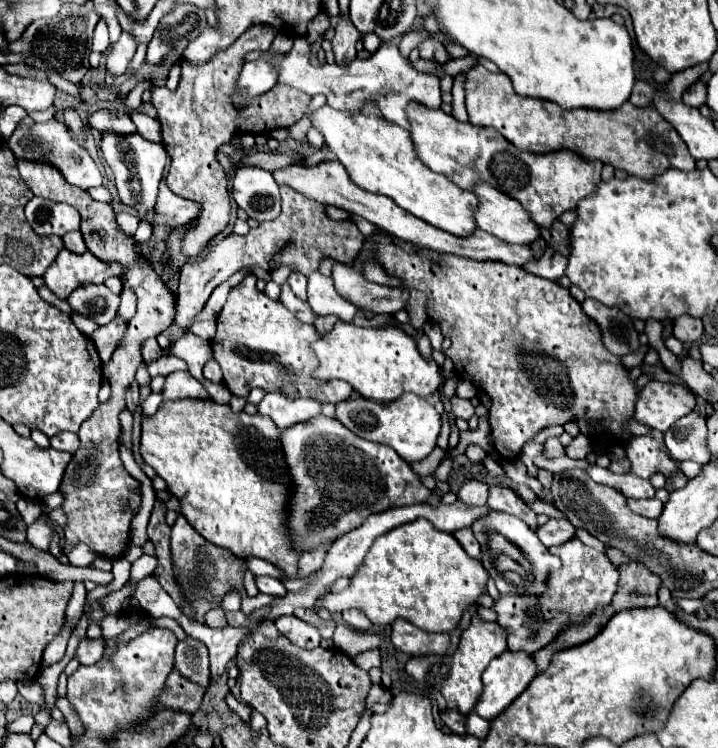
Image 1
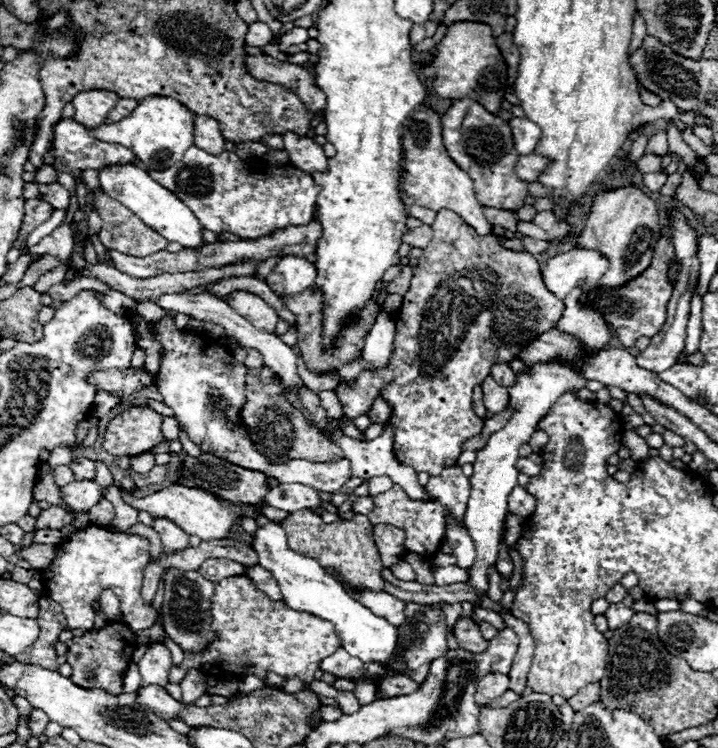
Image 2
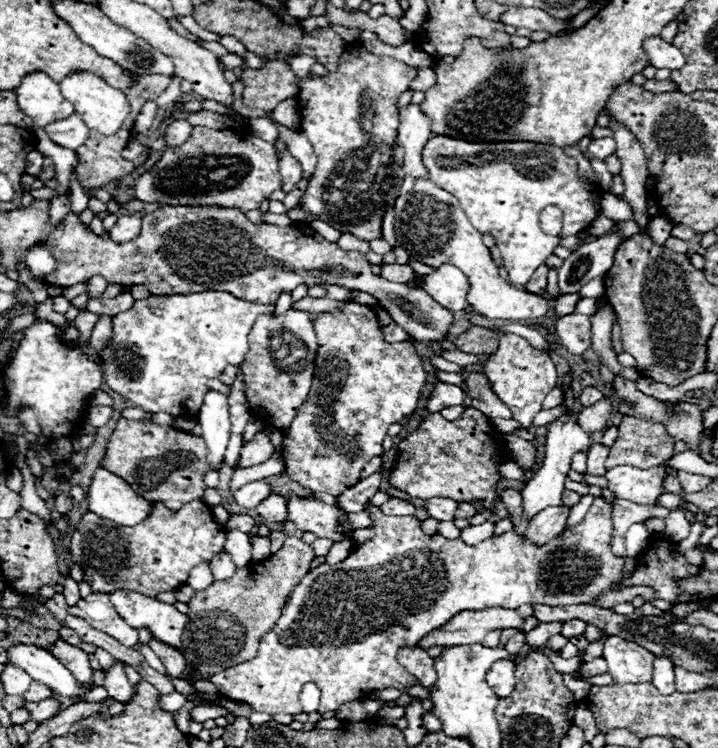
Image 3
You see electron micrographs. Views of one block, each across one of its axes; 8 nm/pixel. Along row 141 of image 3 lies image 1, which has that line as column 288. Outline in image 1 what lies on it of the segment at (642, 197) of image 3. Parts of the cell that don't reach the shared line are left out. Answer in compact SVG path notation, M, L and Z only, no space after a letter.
M292 614L280 616L280 618L276 620L276 628L278 628L286 638L290 638L292 644L296 644L296 646L300 646L300 648L312 650L312 648L318 648L318 646L320 646L322 636L320 636L318 628L316 628L314 624L308 624L308 622L304 622L304 620L292 616Z

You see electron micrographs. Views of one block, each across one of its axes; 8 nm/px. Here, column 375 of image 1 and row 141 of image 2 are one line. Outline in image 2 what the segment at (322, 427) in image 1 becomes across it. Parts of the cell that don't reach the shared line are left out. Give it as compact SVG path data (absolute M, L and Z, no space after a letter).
M458 100L442 118L442 142L448 156L474 180L474 192L482 206L510 212L524 206L524 198L530 196L528 182L516 176L518 152L514 150L512 128L506 120L482 110L478 102Z

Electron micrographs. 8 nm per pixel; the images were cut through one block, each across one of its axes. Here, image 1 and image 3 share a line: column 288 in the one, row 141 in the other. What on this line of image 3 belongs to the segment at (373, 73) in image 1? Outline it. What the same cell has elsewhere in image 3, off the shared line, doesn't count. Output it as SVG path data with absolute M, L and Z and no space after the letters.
M74 114L74 118L66 118L66 122L52 122L44 130L54 144L70 150L82 146L88 140L88 132L90 132L90 128L82 122L78 114Z

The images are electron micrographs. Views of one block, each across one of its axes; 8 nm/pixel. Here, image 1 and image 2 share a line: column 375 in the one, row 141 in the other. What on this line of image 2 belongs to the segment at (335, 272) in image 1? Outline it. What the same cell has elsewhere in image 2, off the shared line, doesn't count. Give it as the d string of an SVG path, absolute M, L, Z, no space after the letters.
M294 132L282 134L284 150L290 156L290 164L304 172L322 172L326 170L326 156L322 152L322 146L306 136L298 136Z

